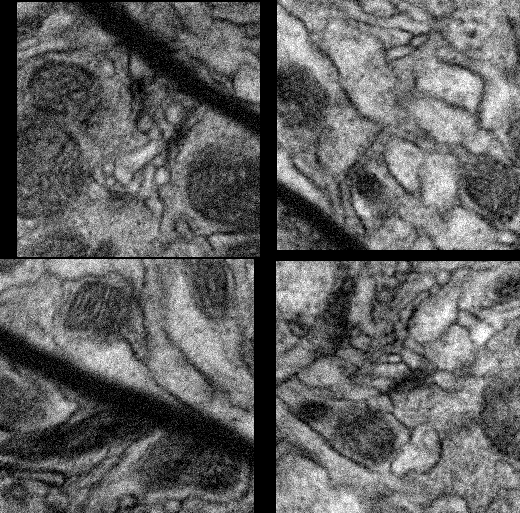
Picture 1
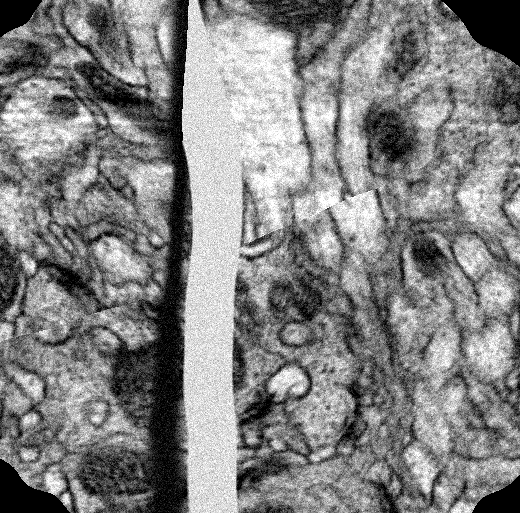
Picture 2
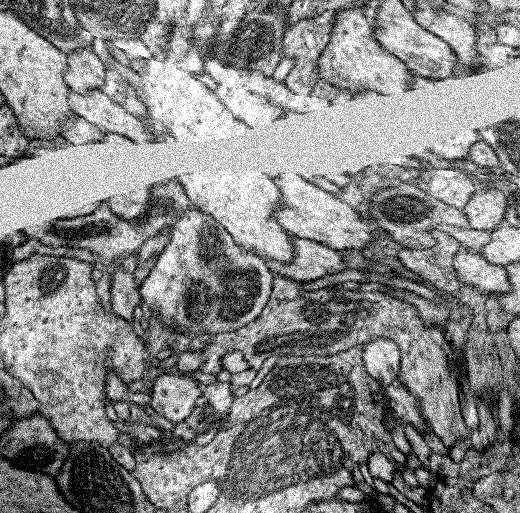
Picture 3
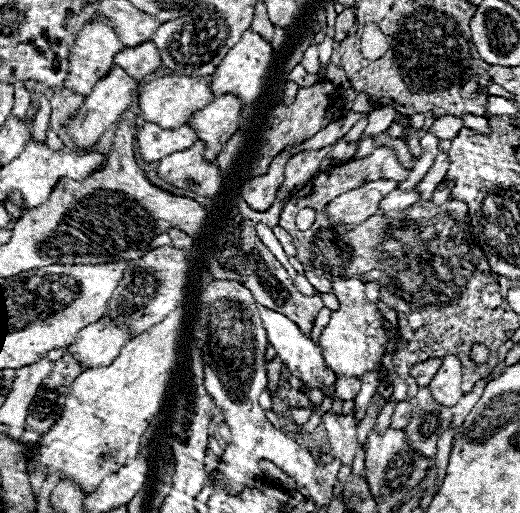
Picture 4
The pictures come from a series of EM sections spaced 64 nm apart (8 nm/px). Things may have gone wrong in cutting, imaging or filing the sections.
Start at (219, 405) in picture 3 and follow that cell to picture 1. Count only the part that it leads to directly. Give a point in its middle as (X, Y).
(482, 333)

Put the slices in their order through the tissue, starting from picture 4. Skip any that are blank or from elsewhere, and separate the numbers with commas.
4, 1, 2, 3

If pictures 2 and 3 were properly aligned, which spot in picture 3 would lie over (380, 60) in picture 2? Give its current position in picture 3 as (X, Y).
(201, 12)

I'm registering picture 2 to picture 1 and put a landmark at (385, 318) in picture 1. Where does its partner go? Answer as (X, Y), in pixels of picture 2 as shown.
(88, 210)

